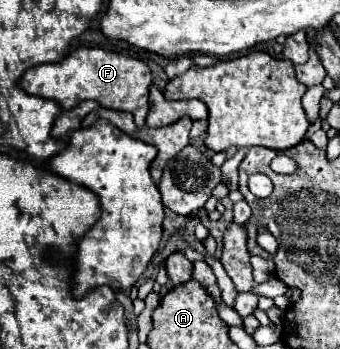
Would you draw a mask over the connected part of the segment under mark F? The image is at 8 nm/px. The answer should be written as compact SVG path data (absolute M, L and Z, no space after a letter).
M87 47L69 53L59 63L45 63L31 67L19 79L19 87L25 89L29 95L53 99L63 109L71 109L71 105L77 105L77 101L93 99L101 107L129 111L133 113L137 129L145 127L145 117L149 111L149 85L151 85L151 71L143 61L113 51L87 49Z

